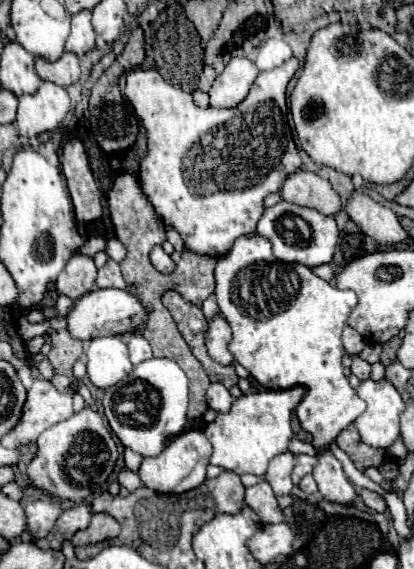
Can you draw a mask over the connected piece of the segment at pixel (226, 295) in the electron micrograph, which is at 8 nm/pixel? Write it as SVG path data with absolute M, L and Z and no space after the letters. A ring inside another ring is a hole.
M259 235L239 237L233 249L217 259L215 281L219 311L233 329L229 351L233 353L235 361L249 369L249 373L267 389L279 391L297 385L305 387L305 397L297 405L299 423L305 431L313 435L311 443L313 447L317 447L317 451L329 451L337 435L365 411L365 401L359 399L355 389L349 385L341 363L341 357L345 353L341 345L341 333L351 309L357 305L357 295L353 291L343 291L335 287L329 281L323 281L305 265L275 259L271 253L271 243Z

